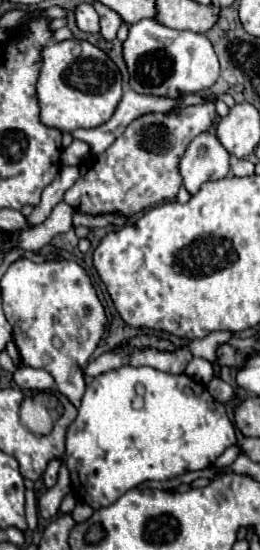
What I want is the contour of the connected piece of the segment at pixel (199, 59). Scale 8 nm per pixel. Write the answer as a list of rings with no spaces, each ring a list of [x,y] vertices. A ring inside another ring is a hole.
[[[142,19],[130,25],[128,39],[122,45],[122,57],[130,75],[128,85],[142,95],[174,99],[184,93],[200,93],[210,89],[220,73],[218,57],[206,35],[162,27],[154,19]]]

